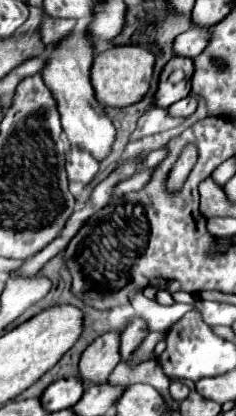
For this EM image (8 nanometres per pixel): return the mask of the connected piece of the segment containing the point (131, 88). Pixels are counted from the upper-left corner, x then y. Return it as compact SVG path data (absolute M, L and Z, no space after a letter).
M119 45L95 57L91 67L91 83L95 95L105 107L129 107L139 103L151 87L155 55L139 45Z

